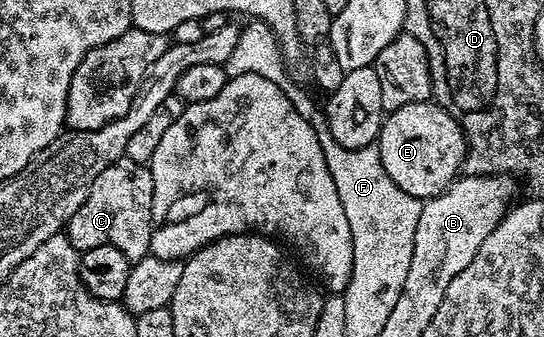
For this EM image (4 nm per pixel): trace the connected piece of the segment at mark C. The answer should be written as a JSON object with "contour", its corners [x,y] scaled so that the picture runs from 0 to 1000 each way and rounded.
{"contour":[[[235,469],[215,472],[169,537],[154,608],[132,632],[118,691],[143,748],[167,745],[184,727],[206,727],[241,774],[276,757],[276,718],[283,688],[279,656],[279,585],[283,540],[270,487],[252,487]]]}

